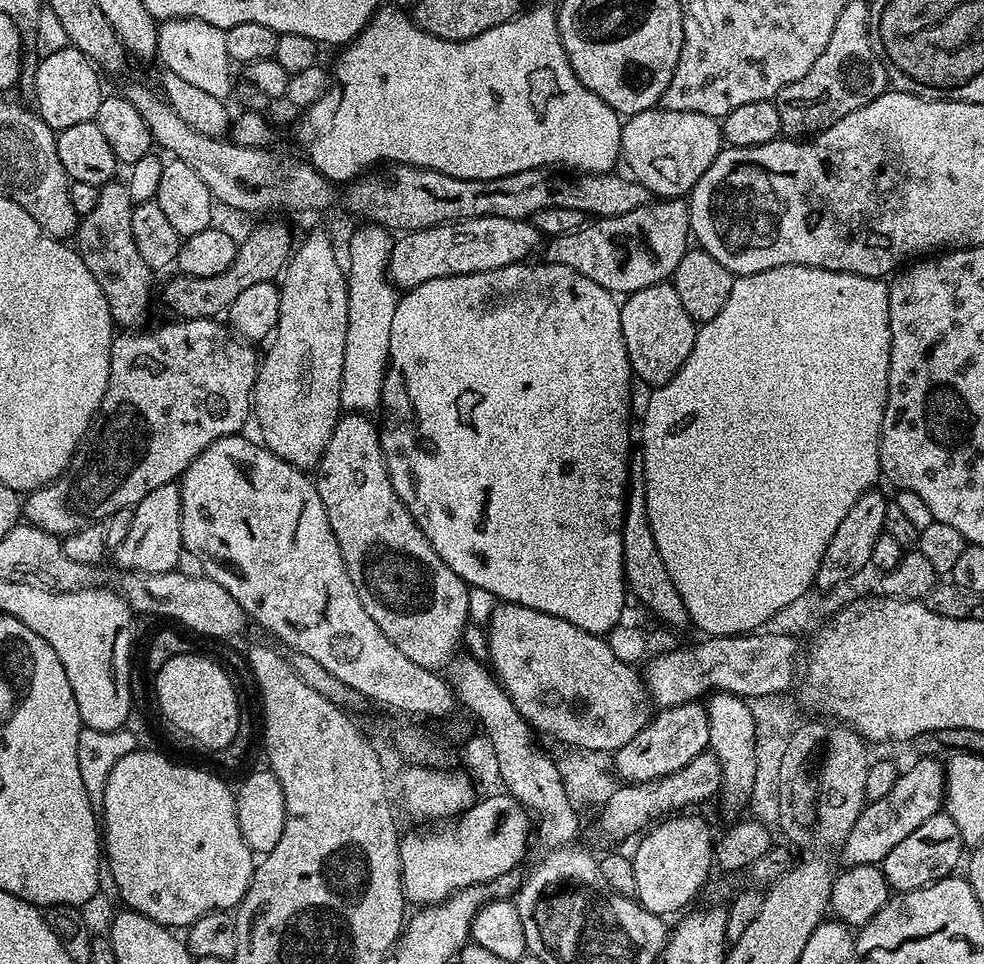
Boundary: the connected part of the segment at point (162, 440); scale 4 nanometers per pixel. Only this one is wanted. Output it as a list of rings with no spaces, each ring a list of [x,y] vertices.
[[[219,319],[211,320],[184,320],[183,322],[172,322],[176,324],[164,324],[161,328],[156,328],[153,332],[149,330],[124,330],[119,333],[112,341],[112,353],[110,354],[110,378],[106,386],[106,394],[102,398],[100,408],[92,418],[92,425],[88,428],[88,433],[80,442],[80,447],[72,460],[68,463],[68,468],[57,479],[53,480],[47,488],[35,488],[34,491],[27,493],[26,499],[22,504],[22,516],[27,523],[33,524],[36,528],[41,528],[46,532],[51,532],[53,536],[65,537],[82,530],[93,522],[104,522],[108,516],[115,511],[123,508],[135,509],[136,505],[150,494],[150,490],[158,490],[158,486],[179,481],[184,472],[218,438],[235,436],[243,433],[244,423],[249,423],[250,413],[253,411],[252,388],[256,385],[256,370],[258,367],[258,352],[251,343],[237,338],[223,323],[220,325]]]

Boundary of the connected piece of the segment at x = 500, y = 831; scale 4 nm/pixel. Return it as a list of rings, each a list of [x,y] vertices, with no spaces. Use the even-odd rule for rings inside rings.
[[[509,794],[477,799],[449,828],[405,831],[400,838],[400,877],[409,905],[439,904],[454,892],[472,884],[489,884],[502,874],[519,869],[524,843],[530,840],[530,816]],[[529,834],[529,836],[528,836]]]

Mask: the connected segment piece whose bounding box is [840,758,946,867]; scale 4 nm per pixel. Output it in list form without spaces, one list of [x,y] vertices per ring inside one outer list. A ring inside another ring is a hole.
[[[922,758],[906,772],[901,771],[886,798],[867,803],[857,822],[847,835],[847,841],[840,849],[842,864],[879,865],[886,854],[894,850],[903,838],[912,834],[926,819],[937,815],[944,804],[946,794],[946,774],[943,767],[932,758]]]

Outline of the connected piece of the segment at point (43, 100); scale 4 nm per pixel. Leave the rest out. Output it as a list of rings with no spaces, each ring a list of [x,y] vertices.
[[[71,46],[49,56],[41,56],[37,68],[35,111],[54,130],[78,126],[78,122],[95,120],[98,106],[106,92],[100,89],[101,73],[91,60]]]

